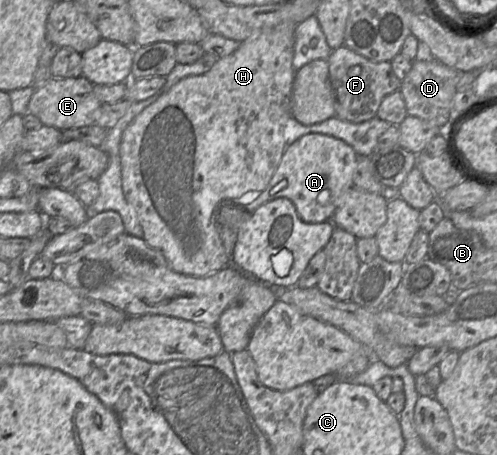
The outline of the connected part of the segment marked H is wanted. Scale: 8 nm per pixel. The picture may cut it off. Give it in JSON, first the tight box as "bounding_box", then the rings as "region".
{"bounding_box":[119,21,297,277],"region":[[[284,21],[241,42],[237,50],[219,58],[208,72],[185,77],[172,86],[168,92],[140,112],[122,133],[119,154],[125,199],[136,213],[145,242],[151,248],[160,251],[175,272],[187,276],[205,277],[230,264],[230,255],[226,252],[218,231],[218,223],[220,224],[225,213],[222,206],[232,201],[235,202],[234,205],[239,206],[249,198],[257,197],[266,188],[281,161],[288,146],[284,138],[284,127],[288,119],[292,117],[292,90],[296,72],[293,67],[296,27],[297,23]]]}

